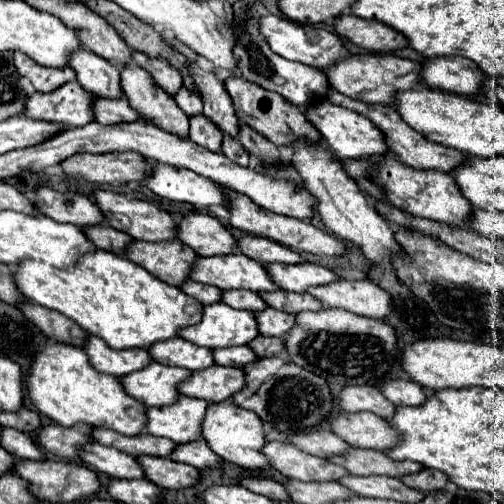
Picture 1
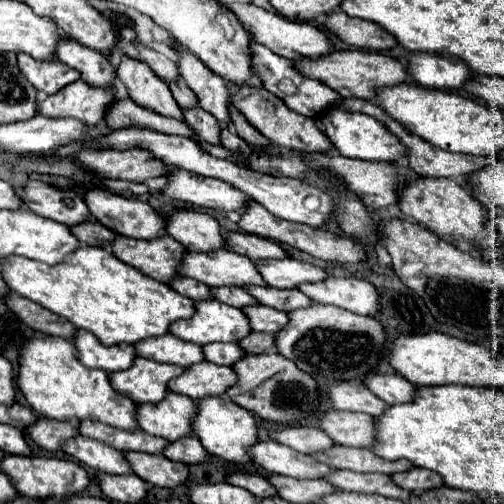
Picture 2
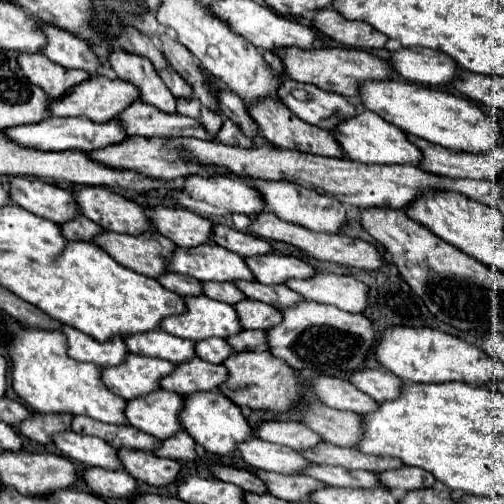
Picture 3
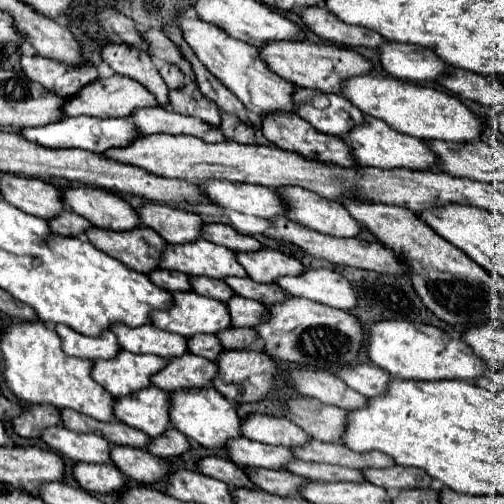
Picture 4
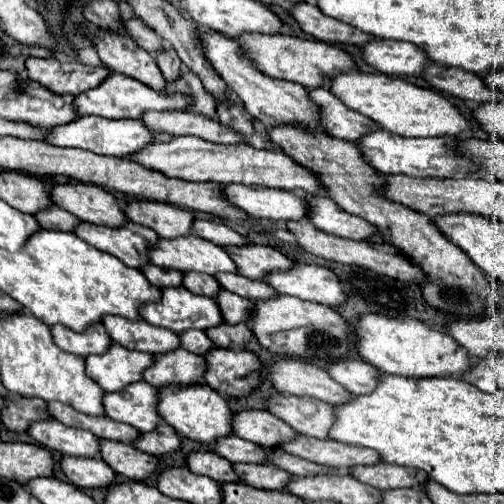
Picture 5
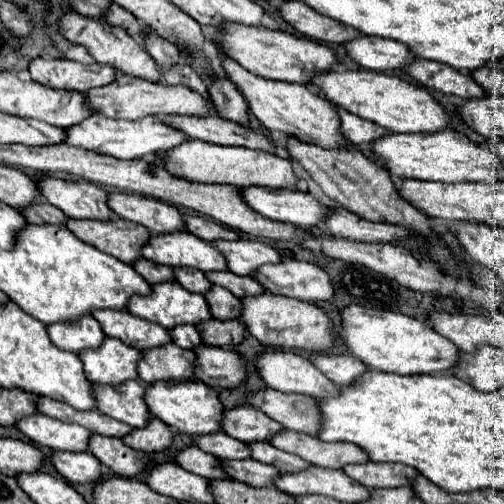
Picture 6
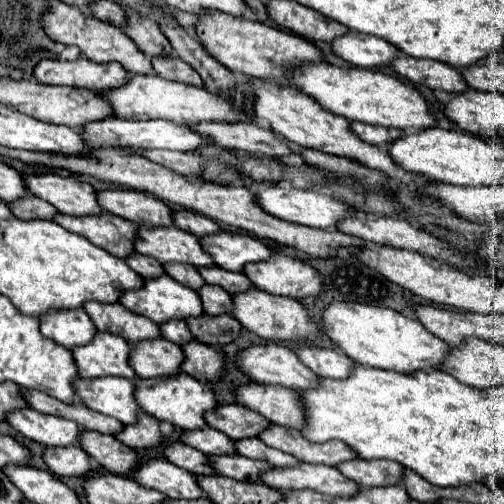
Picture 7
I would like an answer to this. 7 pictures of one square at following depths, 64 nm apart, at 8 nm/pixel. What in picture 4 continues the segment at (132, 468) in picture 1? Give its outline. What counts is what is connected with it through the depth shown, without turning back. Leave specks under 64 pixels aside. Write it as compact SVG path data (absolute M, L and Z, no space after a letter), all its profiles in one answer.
M64 426L48 428L42 432L42 440L62 456L76 460L76 462L90 462L90 464L112 464L110 460L110 444L108 440L96 434L78 434Z

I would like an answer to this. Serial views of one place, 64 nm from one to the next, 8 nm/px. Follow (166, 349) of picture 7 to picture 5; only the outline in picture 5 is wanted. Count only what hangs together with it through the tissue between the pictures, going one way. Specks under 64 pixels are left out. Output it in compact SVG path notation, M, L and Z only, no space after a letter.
M178 348L176 352L154 358L154 366L144 372L144 380L154 388L164 388L170 384L192 386L204 382L204 372L208 370L204 356L196 356L184 348Z

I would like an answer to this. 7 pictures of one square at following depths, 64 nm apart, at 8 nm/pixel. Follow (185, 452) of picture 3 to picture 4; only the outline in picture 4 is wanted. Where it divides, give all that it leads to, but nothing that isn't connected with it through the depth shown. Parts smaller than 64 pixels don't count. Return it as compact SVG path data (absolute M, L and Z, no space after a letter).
M170 428L164 436L154 438L152 444L148 444L148 452L154 454L154 456L160 456L160 458L180 456L180 454L184 454L188 450L190 450L188 438L176 428Z

